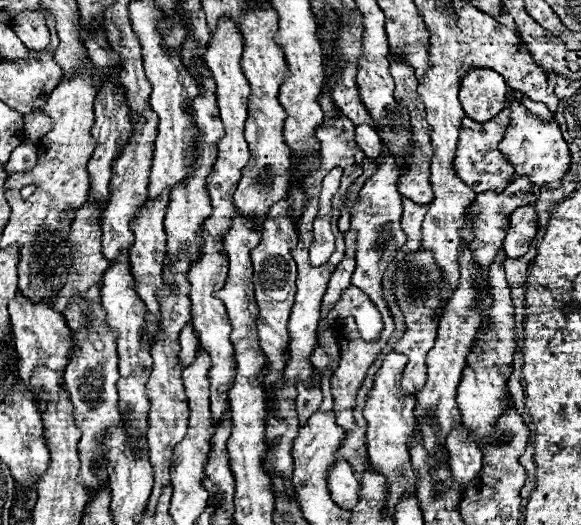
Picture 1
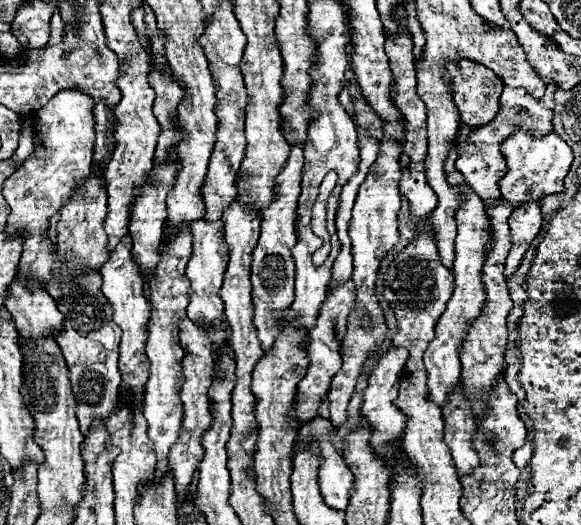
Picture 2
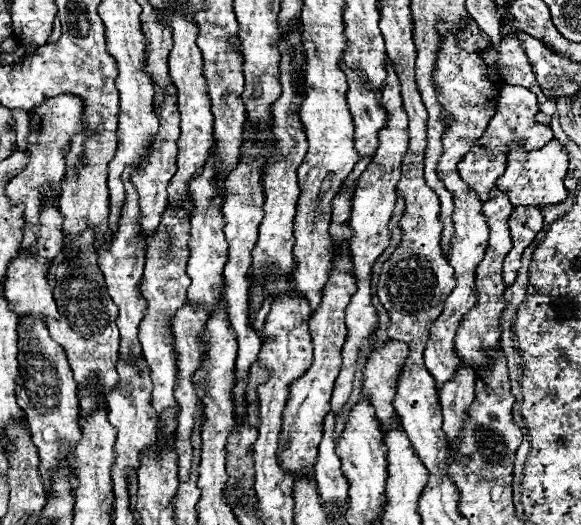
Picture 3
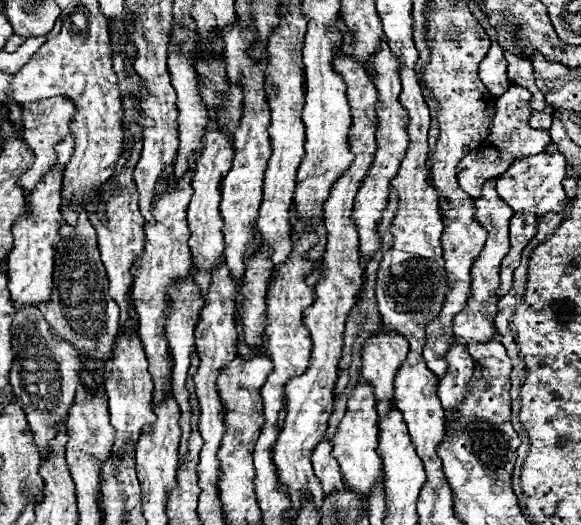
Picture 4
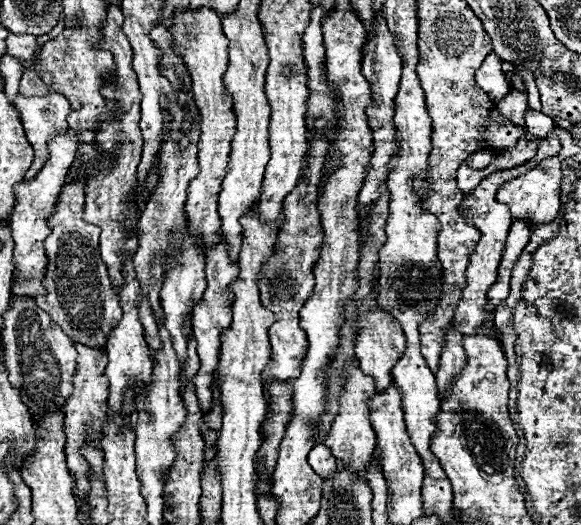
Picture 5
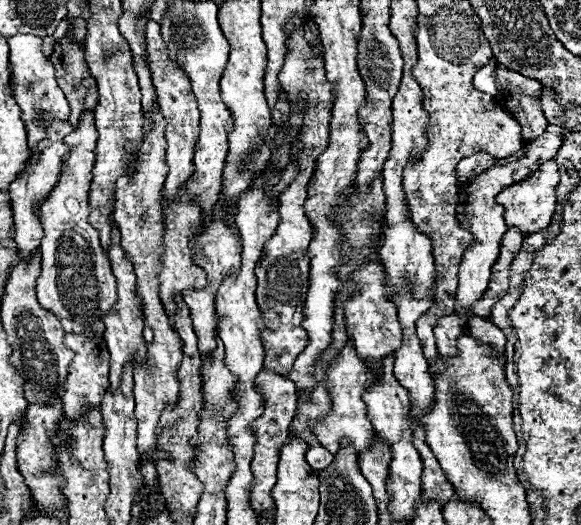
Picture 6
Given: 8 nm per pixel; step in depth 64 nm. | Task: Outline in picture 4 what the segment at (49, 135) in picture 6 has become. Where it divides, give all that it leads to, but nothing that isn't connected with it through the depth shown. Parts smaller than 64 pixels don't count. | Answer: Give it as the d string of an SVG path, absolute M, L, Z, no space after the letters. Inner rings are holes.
M68 136L64 142L56 146L58 152L58 166L44 176L42 182L36 184L32 196L30 196L30 212L20 218L20 222L14 224L14 250L8 256L8 290L10 300L16 310L22 310L24 306L38 306L40 302L50 302L52 294L52 268L54 268L54 244L58 242L58 228L64 220L60 212L62 202L62 170L68 164L74 150L74 138Z

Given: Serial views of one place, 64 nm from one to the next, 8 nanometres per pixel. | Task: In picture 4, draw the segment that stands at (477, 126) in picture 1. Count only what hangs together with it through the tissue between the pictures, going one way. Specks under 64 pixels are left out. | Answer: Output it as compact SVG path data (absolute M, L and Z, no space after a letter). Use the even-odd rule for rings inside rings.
M510 86L498 98L498 110L492 120L492 132L488 134L488 138L480 144L480 148L472 150L458 164L458 182L460 182L462 190L468 192L472 198L480 198L484 182L498 178L502 172L506 172L508 166L512 164L512 160L522 158L522 156L530 156L530 154L538 154L540 150L544 150L552 142L548 130L536 130L536 128L528 126L528 118L532 114L530 100L532 100L532 94L526 88Z

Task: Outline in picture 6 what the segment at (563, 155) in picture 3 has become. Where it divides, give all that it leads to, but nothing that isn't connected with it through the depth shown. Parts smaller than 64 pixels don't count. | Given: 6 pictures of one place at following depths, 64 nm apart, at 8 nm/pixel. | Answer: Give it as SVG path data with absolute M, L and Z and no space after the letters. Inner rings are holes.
M550 160L550 162L544 162L544 166L540 166L536 172L532 172L528 178L504 188L496 196L496 202L506 208L506 212L504 212L506 224L510 228L512 226L520 228L526 236L534 234L536 230L544 230L550 224L552 214L556 212L556 186L558 186L558 182L560 182L560 174L558 174L556 160Z

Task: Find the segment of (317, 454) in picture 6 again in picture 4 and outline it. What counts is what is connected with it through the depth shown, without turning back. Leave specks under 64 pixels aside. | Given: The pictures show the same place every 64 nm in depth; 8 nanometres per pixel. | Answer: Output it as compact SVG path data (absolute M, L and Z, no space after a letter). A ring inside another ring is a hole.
M322 440L314 454L312 454L312 464L314 464L314 474L320 478L324 496L330 496L334 492L342 492L346 488L342 474L340 474L340 466L336 462L336 458L332 458L332 442L330 440Z

